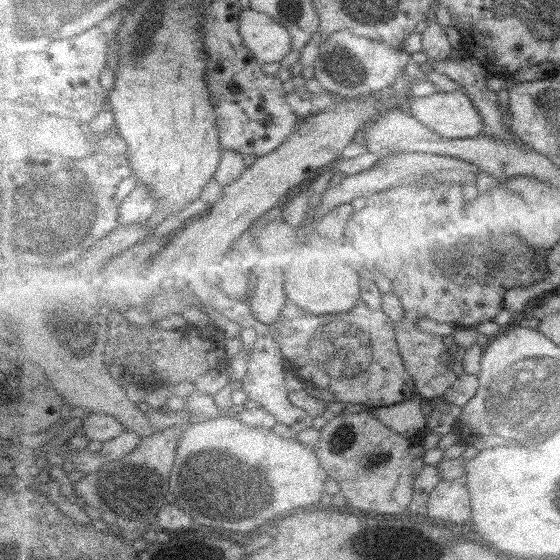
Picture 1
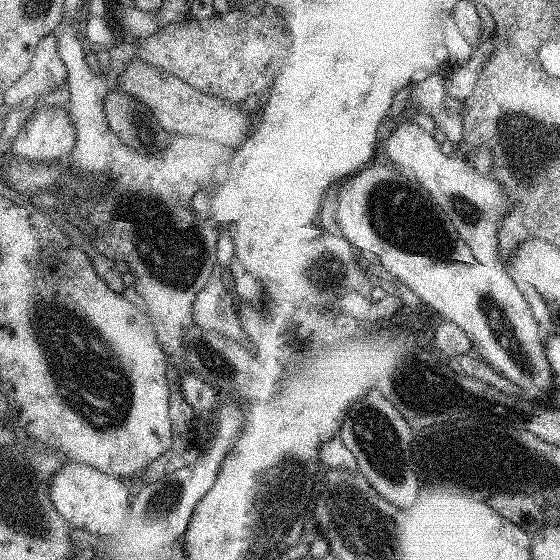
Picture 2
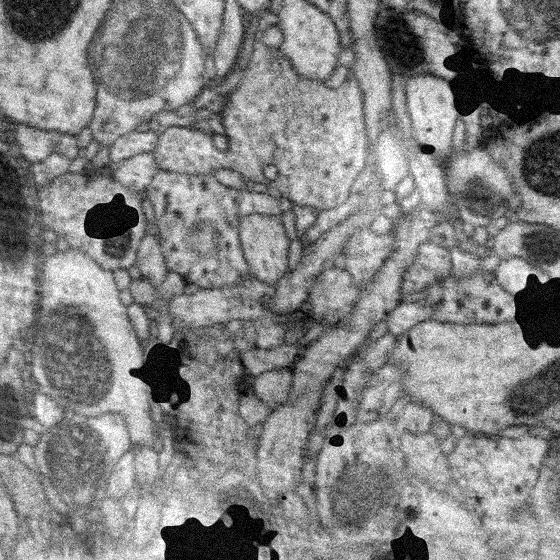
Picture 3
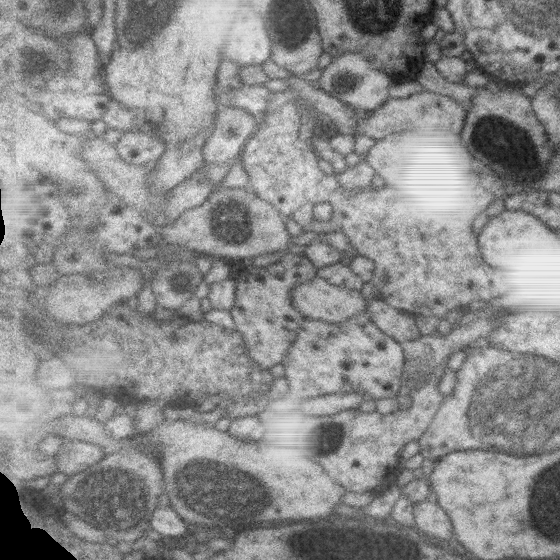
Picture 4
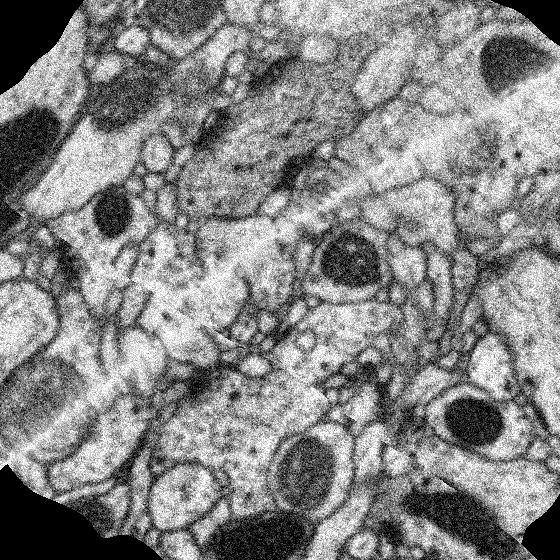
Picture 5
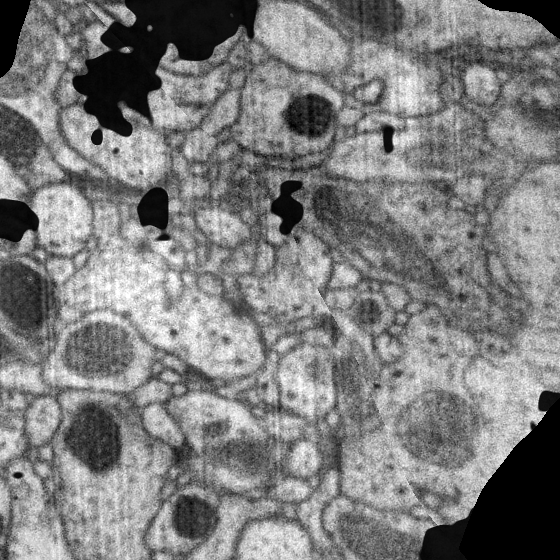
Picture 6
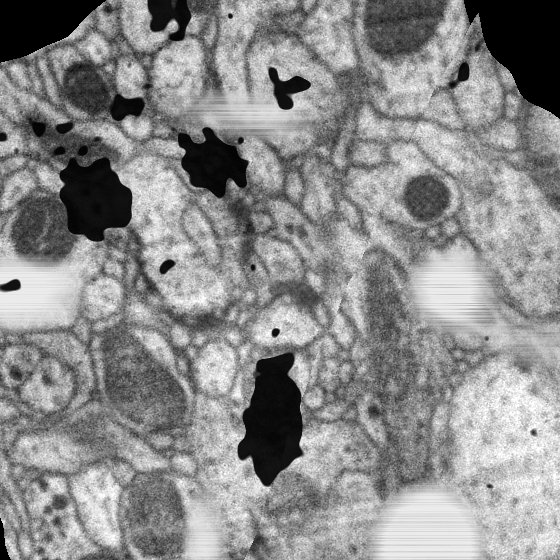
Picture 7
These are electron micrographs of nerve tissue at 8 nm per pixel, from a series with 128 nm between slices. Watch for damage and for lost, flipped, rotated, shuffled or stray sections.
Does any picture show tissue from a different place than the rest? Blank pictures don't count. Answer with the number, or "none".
2

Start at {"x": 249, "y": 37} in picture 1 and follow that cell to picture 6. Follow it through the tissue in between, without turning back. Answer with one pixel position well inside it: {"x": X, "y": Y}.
{"x": 278, "y": 544}

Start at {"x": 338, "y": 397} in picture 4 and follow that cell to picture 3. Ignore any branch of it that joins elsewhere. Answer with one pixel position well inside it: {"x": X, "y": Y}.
{"x": 149, "y": 259}

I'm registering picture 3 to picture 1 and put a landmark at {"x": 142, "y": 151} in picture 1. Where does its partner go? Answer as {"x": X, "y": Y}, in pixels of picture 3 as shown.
{"x": 419, "y": 399}

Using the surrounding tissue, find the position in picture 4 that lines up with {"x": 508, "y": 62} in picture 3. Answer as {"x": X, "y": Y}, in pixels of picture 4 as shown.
{"x": 480, "y": 35}

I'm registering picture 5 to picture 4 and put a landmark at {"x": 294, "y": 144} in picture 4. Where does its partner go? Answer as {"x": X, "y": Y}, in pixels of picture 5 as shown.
{"x": 377, "y": 359}

